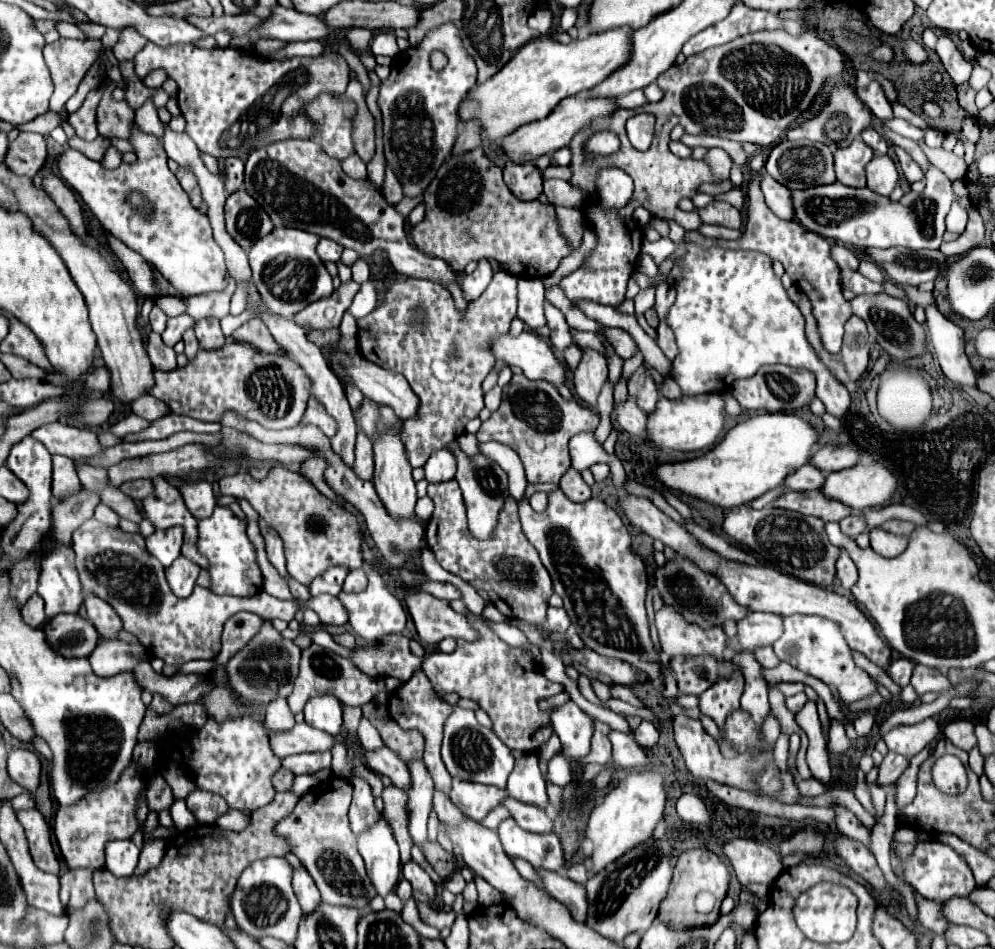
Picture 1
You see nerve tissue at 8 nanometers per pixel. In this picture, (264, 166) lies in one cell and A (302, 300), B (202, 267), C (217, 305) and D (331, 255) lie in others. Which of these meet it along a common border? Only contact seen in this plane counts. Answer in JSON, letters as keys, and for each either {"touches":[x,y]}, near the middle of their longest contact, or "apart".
{"A":{"touches":[299,228]},"B":"apart","C":"apart","D":{"touches":[334,241]}}

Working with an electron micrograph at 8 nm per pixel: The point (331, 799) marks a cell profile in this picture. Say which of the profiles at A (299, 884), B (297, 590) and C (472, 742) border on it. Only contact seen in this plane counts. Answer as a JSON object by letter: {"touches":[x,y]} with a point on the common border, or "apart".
{"A":{"touches":[314,882]},"B":"apart","C":"apart"}

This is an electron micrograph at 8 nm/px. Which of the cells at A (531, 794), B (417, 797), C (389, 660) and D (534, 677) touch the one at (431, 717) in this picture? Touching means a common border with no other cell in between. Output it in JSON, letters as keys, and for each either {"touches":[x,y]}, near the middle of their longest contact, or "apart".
{"A":"apart","B":{"touches":[428,773]},"C":{"touches":[412,674]},"D":{"touches":[430,682]}}

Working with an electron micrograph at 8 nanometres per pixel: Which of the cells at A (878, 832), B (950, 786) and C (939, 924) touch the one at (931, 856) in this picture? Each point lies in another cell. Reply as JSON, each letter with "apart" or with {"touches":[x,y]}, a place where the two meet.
{"A":{"touches":[907,882]},"B":"apart","C":{"touches":[927,897]}}

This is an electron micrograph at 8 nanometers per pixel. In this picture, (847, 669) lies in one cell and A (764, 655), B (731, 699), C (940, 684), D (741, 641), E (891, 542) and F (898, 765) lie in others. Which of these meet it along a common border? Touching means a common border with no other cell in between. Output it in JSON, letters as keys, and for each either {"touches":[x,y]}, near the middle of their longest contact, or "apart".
{"A":{"touches":[775,653]},"B":"apart","C":"apart","D":{"touches":[781,633]},"E":"apart","F":"apart"}

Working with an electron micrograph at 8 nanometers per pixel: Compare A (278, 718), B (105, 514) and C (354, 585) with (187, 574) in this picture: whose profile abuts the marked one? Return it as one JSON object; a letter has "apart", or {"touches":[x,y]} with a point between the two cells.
{"A":"apart","B":"apart","C":"apart"}

